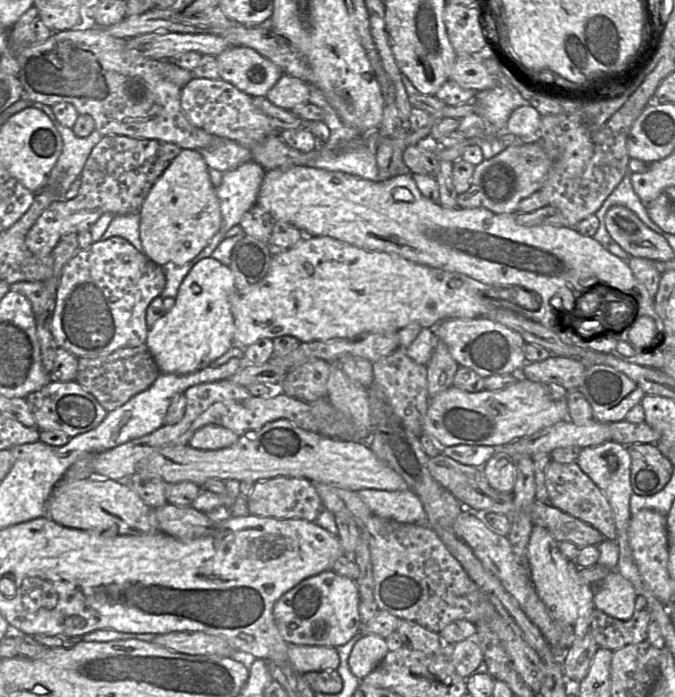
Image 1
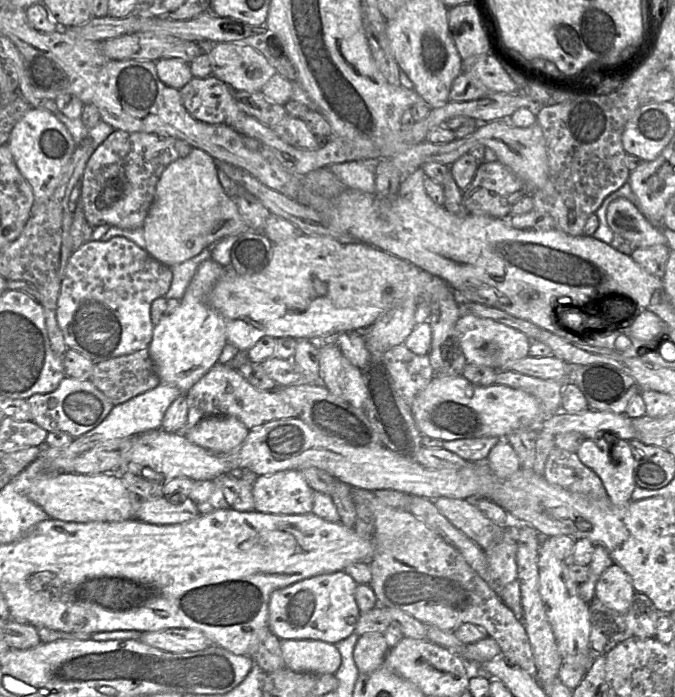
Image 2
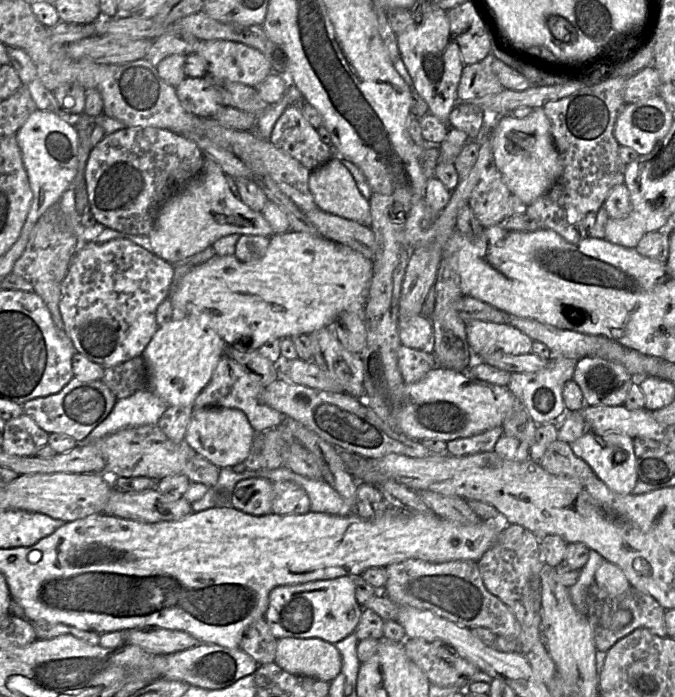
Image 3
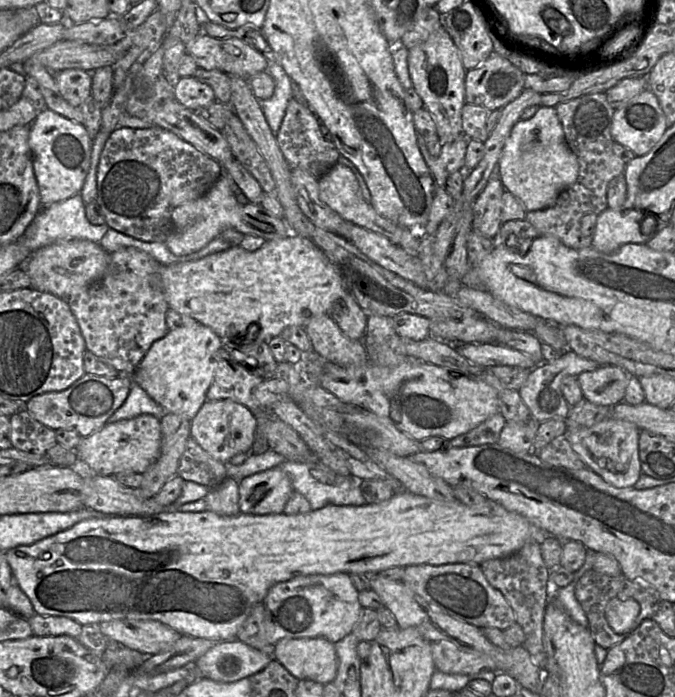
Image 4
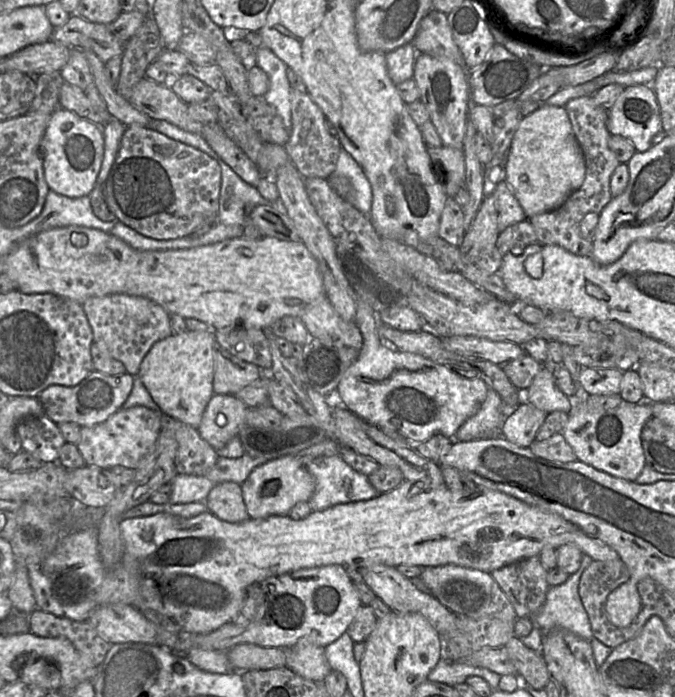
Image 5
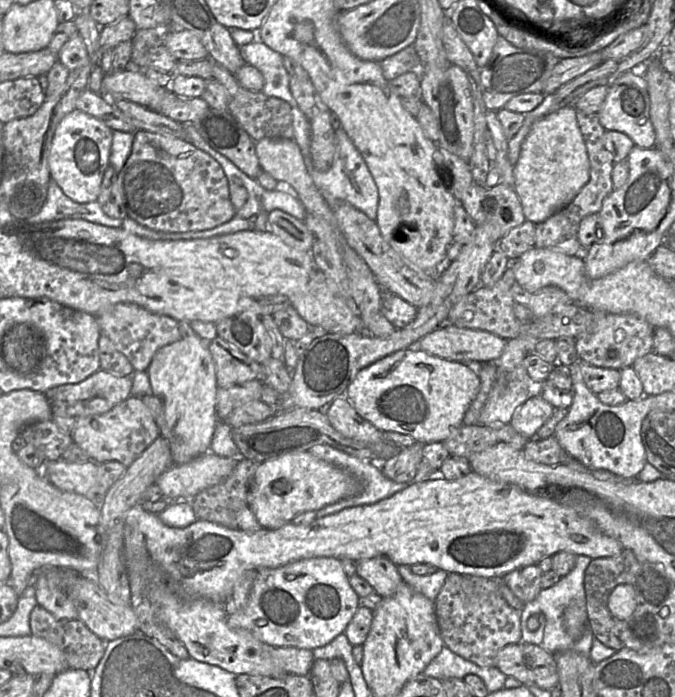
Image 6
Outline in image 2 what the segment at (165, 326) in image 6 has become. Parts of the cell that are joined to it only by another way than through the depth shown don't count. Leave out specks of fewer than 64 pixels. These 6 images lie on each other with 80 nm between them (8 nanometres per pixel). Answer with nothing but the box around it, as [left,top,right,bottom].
[56,236,171,364]

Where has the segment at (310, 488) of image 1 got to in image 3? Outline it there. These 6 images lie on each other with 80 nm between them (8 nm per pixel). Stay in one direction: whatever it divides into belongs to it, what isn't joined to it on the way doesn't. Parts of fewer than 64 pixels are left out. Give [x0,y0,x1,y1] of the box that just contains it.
[271,481,310,515]

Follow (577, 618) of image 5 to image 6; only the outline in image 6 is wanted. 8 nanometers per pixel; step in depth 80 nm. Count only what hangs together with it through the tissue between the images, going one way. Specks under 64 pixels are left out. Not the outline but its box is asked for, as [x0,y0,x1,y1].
[521,555,594,656]

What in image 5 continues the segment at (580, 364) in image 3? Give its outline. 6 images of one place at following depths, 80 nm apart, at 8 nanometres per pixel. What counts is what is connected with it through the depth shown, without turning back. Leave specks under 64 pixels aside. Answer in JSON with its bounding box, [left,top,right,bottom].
[578,368,623,395]

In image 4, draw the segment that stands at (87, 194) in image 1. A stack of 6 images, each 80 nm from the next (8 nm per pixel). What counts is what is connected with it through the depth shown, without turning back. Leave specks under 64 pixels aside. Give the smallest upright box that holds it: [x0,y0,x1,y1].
[96,126,221,242]

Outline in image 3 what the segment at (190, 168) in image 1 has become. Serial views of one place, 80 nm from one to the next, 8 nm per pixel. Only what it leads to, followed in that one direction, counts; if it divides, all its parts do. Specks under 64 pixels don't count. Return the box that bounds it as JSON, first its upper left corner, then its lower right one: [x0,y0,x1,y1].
[147,157,273,263]

